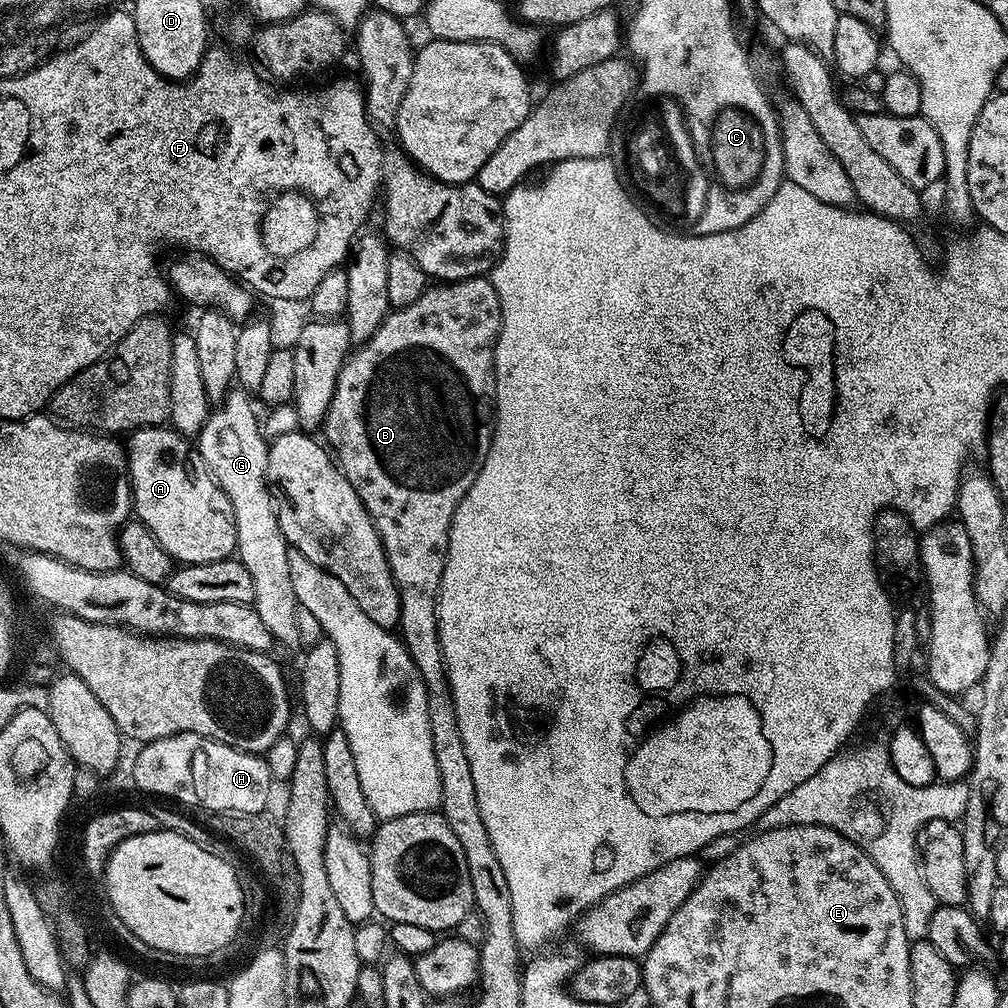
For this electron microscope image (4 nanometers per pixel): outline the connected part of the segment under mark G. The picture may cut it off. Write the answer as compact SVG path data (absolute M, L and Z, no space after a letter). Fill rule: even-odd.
M232 390L223 400L219 401L209 411L208 420L202 426L198 437L198 451L204 460L216 484L230 498L230 506L234 510L236 523L236 551L235 555L250 570L250 578L254 582L254 598L251 605L255 608L258 618L262 618L266 630L270 630L273 641L280 644L300 644L298 630L298 605L294 594L294 582L290 582L290 558L288 540L282 534L282 526L278 522L276 513L277 501L274 499L273 489L268 482L268 446L261 421L256 420L256 412L252 409L253 397L247 391Z

